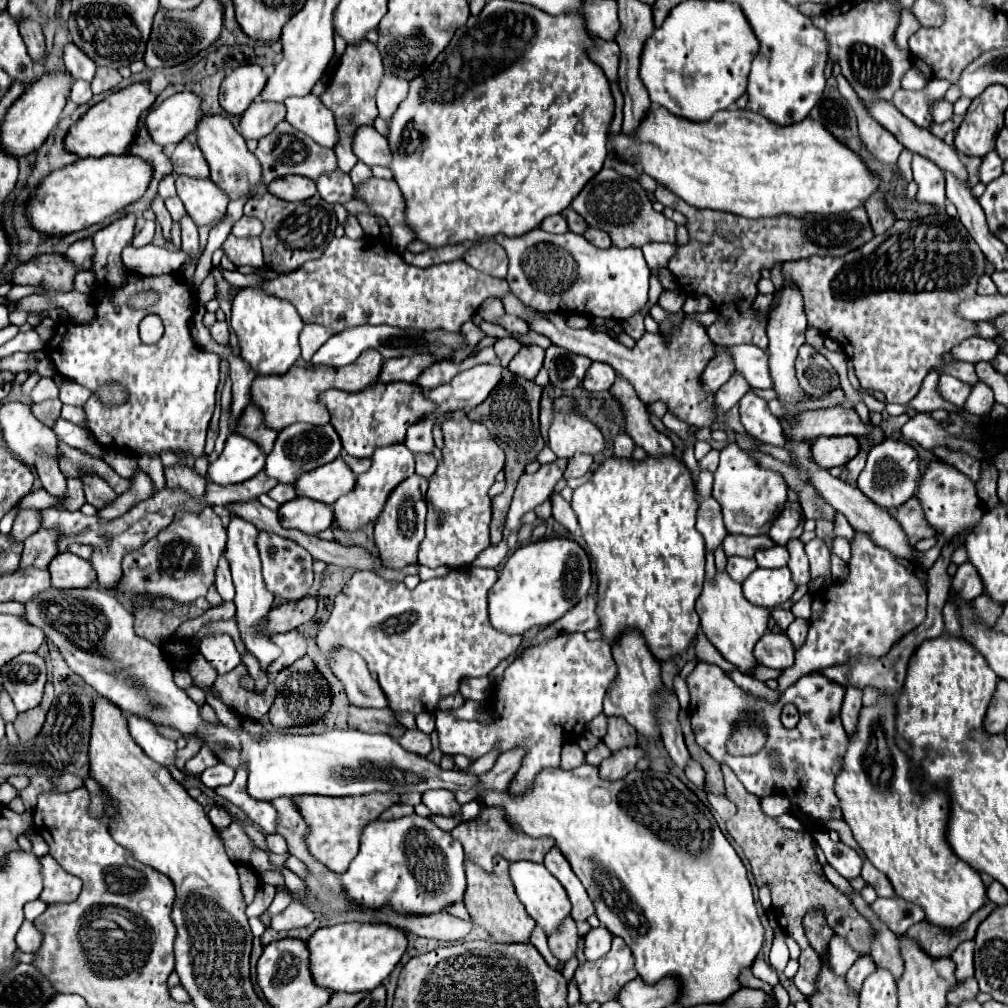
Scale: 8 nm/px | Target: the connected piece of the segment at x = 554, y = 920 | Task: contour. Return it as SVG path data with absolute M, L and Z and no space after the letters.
M512 861L510 863L510 881L518 893L518 899L524 903L528 915L546 931L552 933L558 929L562 919L570 915L570 901L560 885L560 881L542 865L542 863L532 863L532 861Z

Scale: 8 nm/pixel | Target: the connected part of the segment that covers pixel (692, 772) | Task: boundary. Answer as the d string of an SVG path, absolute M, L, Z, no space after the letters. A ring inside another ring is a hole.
M690 759L690 761L686 763L684 771L686 771L686 777L688 777L692 783L696 783L698 787L704 787L704 769L702 769L694 759Z

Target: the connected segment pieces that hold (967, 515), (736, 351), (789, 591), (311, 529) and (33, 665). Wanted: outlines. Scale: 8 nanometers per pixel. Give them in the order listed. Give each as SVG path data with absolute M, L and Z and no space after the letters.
M934 461L928 465L924 477L918 481L916 497L920 499L920 503L924 507L928 523L934 525L938 529L938 533L944 535L946 541L952 541L958 533L972 531L984 515L984 505L980 503L980 499L976 495L974 481L964 477L964 473L960 473L956 467L946 465L946 463Z
M736 345L736 347L716 347L716 353L728 351L734 359L736 371L740 371L748 385L754 389L772 389L772 377L768 369L766 351L756 345Z
M786 567L780 569L756 569L744 581L744 597L758 607L774 609L788 601L798 585L792 585L792 573Z
M292 499L278 509L280 523L284 529L298 529L308 535L318 535L328 529L334 521L334 513L328 505L312 499Z
M22 653L2 667L2 685L18 711L36 707L46 685L46 665L38 653Z

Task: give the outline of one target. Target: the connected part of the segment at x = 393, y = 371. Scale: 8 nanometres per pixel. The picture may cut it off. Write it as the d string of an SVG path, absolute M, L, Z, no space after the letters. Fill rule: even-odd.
M430 355L386 359L376 383L394 383L394 381L412 383L422 373L422 369L428 367L430 363L434 363L434 359Z

